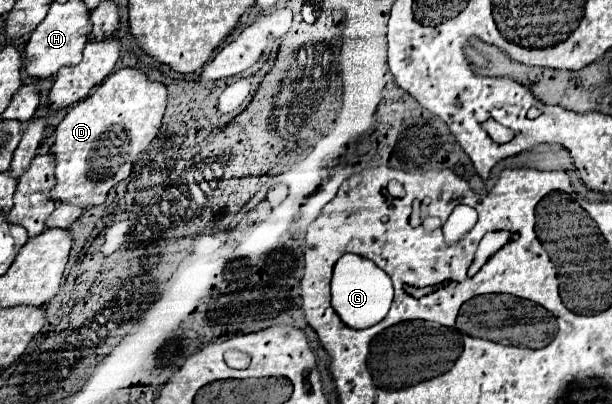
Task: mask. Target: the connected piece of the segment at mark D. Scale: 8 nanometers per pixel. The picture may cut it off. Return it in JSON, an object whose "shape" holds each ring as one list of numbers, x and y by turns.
{"shape":[[121,68,109,74,95,86,93,94,75,102,55,128,51,152,57,158,57,184,51,190,51,198,79,204,81,208,103,204,107,192,131,174,137,154,157,136,165,104,165,84,151,82,139,68]]}

